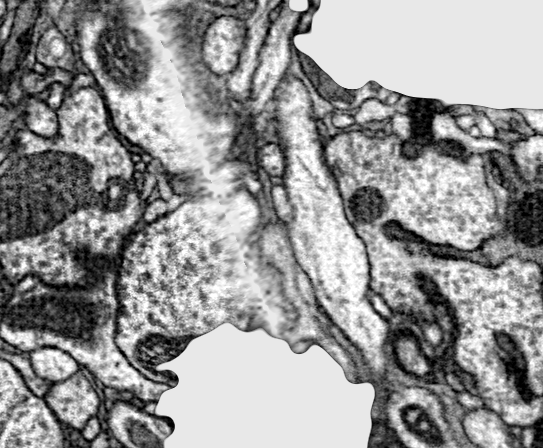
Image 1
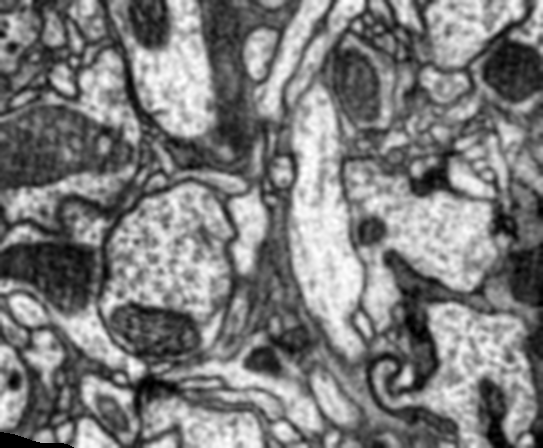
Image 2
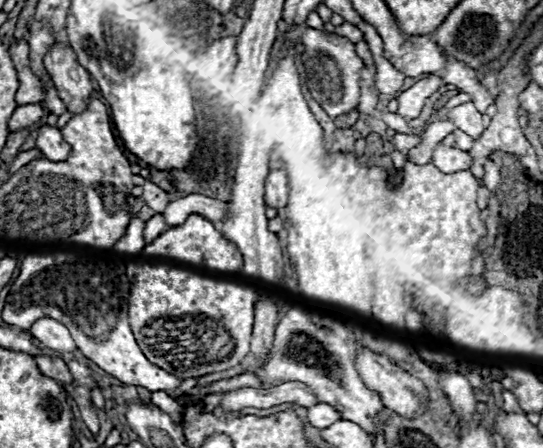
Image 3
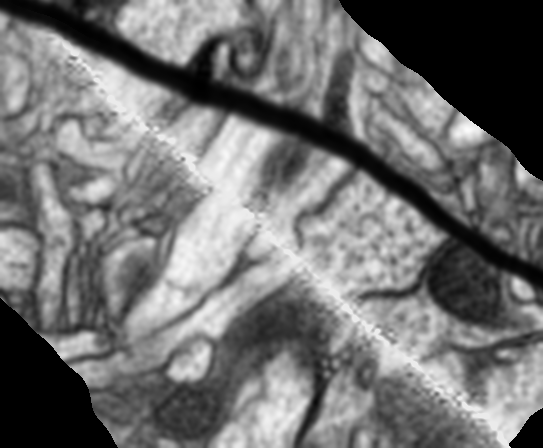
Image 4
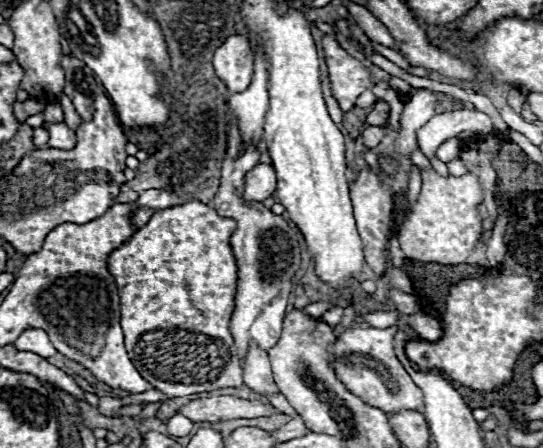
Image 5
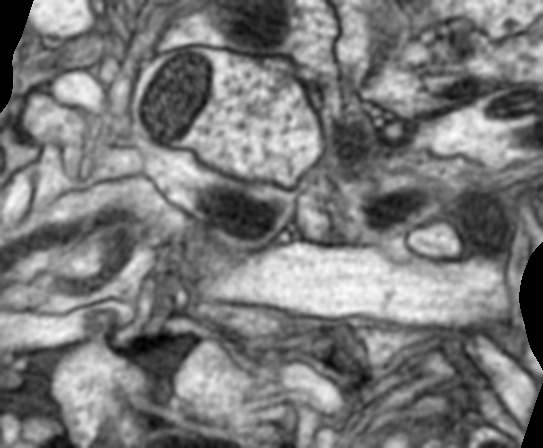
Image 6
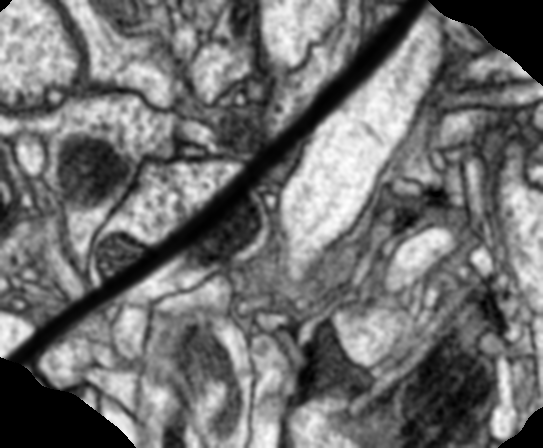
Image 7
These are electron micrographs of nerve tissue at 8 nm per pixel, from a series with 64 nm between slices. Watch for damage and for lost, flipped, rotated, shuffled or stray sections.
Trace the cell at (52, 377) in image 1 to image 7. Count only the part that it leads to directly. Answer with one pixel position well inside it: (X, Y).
(30, 150)

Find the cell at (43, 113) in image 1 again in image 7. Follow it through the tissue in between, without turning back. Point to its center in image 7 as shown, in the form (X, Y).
(184, 42)

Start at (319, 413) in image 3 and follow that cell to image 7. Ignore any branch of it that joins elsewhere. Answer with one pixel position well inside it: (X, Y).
(102, 355)

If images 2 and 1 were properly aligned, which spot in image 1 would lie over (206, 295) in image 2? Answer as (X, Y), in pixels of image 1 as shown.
(225, 313)

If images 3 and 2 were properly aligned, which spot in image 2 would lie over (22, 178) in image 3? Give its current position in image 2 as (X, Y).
(34, 110)

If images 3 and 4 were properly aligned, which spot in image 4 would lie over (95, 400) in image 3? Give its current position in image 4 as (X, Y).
(515, 249)

